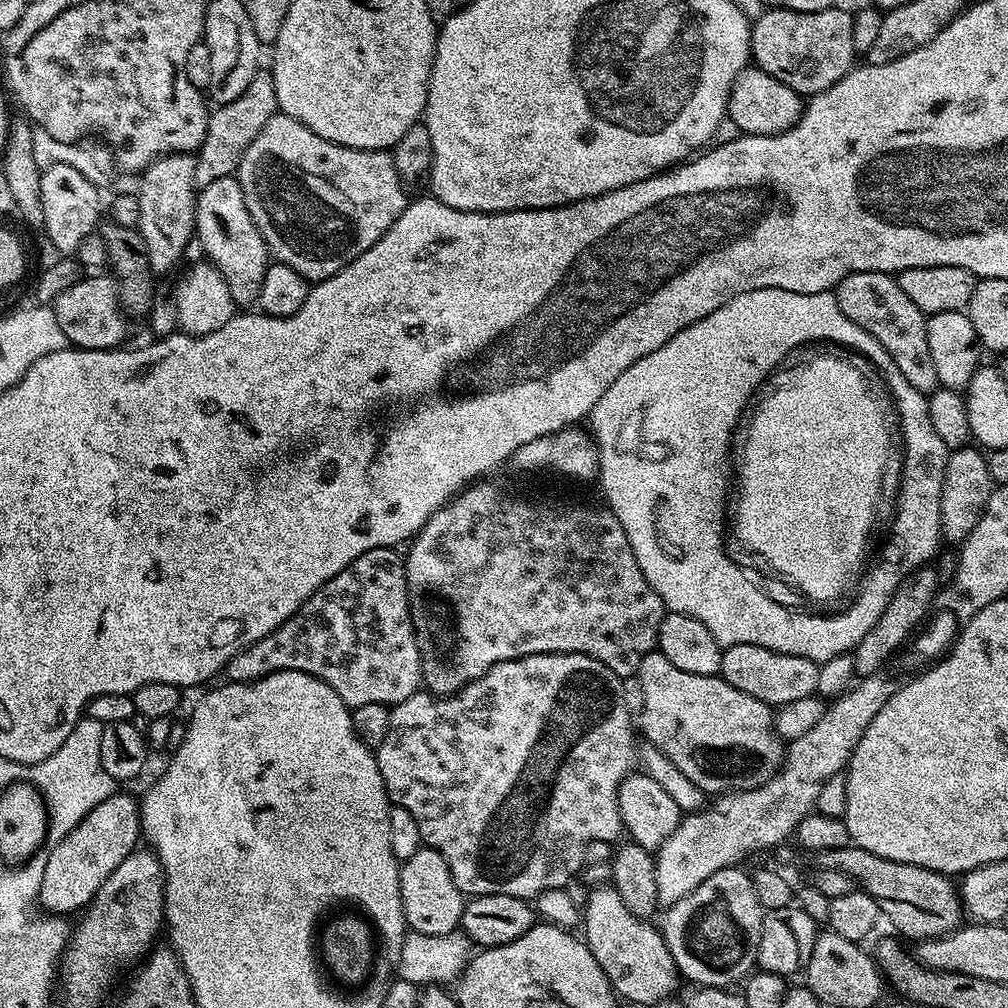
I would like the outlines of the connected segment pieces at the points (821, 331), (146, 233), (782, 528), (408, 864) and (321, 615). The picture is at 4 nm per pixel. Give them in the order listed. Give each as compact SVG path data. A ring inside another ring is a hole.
M767 288L766 290L750 290L730 298L722 306L718 306L718 310L714 310L714 314L706 314L706 318L686 326L686 330L674 334L674 338L670 338L670 342L666 342L666 346L658 346L658 350L654 350L654 354L646 354L646 358L638 358L638 362L634 362L634 366L622 370L622 374L618 374L618 378L614 378L614 382L610 382L610 390L606 390L606 394L602 394L602 398L598 398L590 417L590 423L592 423L590 425L592 439L595 440L596 447L600 450L598 481L600 480L601 486L604 487L604 496L608 499L605 500L607 507L611 508L612 513L618 518L618 522L622 522L622 530L626 530L626 538L630 538L630 550L634 550L634 558L638 558L638 566L642 570L646 582L650 582L650 586L654 586L658 598L662 598L668 612L681 612L702 622L702 626L706 626L706 630L710 630L710 634L714 634L721 649L743 644L766 646L782 650L786 654L798 654L802 658L810 658L817 662L851 653L874 627L874 622L878 622L878 618L882 618L882 610L886 610L886 606L890 606L890 598L894 598L894 590L898 590L900 583L910 573L916 571L917 568L925 567L931 561L928 559L939 550L940 544L942 545L940 499L950 449L946 446L946 442L942 442L942 438L934 431L934 426L930 422L928 396L914 390L914 386L910 386L910 382L906 382L902 370L898 370L898 362L894 362L894 358L890 358L890 354L886 354L886 350L882 350L882 346L869 332L862 330L862 326L854 326L854 322L850 322L850 318L846 318L846 314L842 314L842 306L838 306L832 292L794 294L790 290ZM811 340L829 340L832 344L845 344L846 347L861 352L884 375L884 380L888 383L889 390L892 391L892 400L896 403L896 412L900 415L900 432L904 435L904 477L900 480L900 501L896 504L896 521L892 524L892 552L886 553L884 560L878 561L873 566L872 573L869 574L868 581L864 584L864 589L856 596L856 601L845 612L840 612L837 616L815 616L814 613L808 612L809 610L787 608L774 602L774 598L767 596L753 582L751 575L747 571L744 573L728 557L728 552L724 549L724 503L728 500L728 447L732 444L732 431L735 430L736 423L739 422L740 415L743 414L744 407L747 406L748 399L752 396L752 391L767 378L768 372L774 371L787 358L788 352L810 343Z
M172 152L168 156L159 156L150 167L139 173L140 189L135 193L140 219L138 227L142 234L142 242L146 242L150 266L157 274L171 273L168 271L183 258L188 243L193 243L198 195L194 182L195 169L195 155Z
M816 356L800 364L792 377L781 388L776 388L756 408L748 424L748 437L744 440L744 453L740 456L740 497L736 500L736 536L769 564L775 575L789 580L809 600L836 600L844 592L848 579L864 560L864 550L872 522L876 516L876 502L880 498L880 483L888 466L888 424L878 401L872 397L864 376L848 360L840 356Z
M421 846L418 854L406 858L400 866L402 910L409 929L418 934L450 934L460 928L466 897L458 890L446 858L438 850Z
M395 547L375 548L362 554L346 570L330 578L294 615L266 638L258 638L228 660L226 676L233 684L249 684L275 672L305 672L330 686L349 709L371 704L395 706L421 691L420 651L412 612L408 608L408 583L401 553Z

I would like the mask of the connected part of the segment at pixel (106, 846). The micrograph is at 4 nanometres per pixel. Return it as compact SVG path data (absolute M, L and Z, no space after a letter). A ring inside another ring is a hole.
M117 794L106 798L106 802L98 802L70 834L51 845L52 852L46 855L46 870L42 870L39 907L49 914L79 913L87 908L102 882L136 851L141 836L140 805L135 795Z

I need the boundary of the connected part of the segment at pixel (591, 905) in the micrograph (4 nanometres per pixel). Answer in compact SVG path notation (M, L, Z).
M593 887L588 894L588 901L582 904L582 939L590 954L594 954L594 962L602 966L602 974L606 974L617 997L632 1004L652 1006L673 999L677 995L676 987L682 984L682 977L666 946L663 931L657 925L655 928L648 924L652 922L647 919L629 912L616 888Z

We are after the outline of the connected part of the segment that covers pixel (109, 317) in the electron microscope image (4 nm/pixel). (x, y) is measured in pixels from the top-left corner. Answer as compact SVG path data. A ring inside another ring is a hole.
M98 274L83 278L55 299L54 311L58 326L62 326L62 334L66 334L69 345L94 350L116 350L125 343L124 335L128 332L129 321L120 306L115 280L108 274L94 275Z

